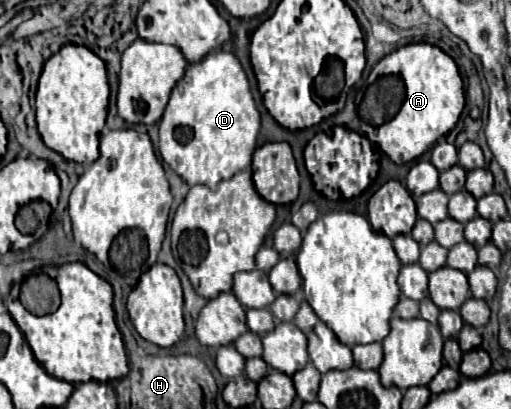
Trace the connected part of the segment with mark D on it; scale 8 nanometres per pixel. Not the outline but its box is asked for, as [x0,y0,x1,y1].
[160,52,260,188]

